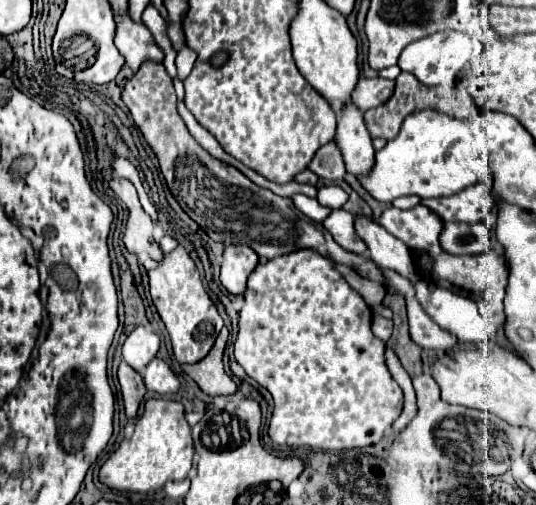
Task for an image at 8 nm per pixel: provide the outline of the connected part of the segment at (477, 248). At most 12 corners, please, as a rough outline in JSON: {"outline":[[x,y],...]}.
{"outline":[[443,222],[441,248],[451,256],[489,246],[483,222]]}

